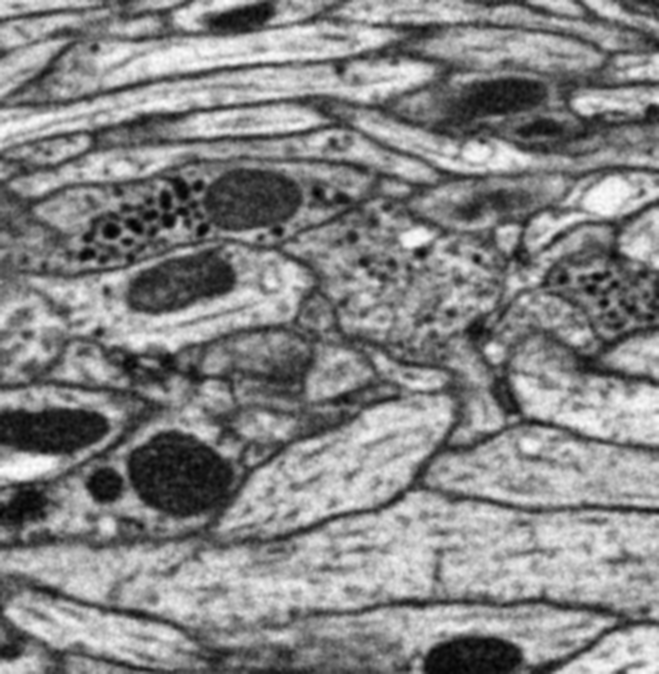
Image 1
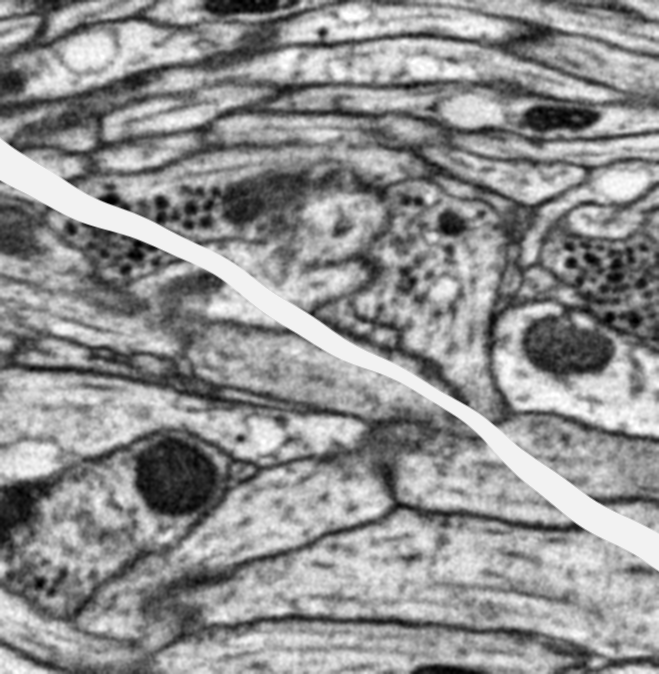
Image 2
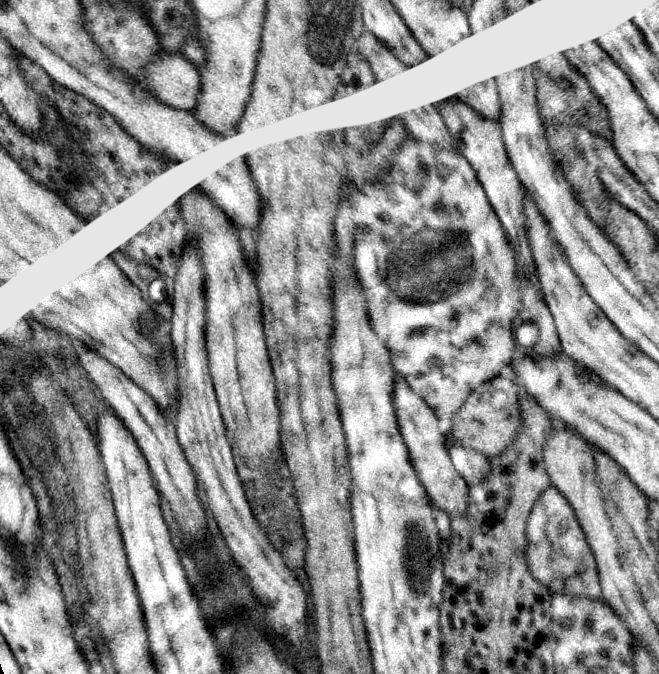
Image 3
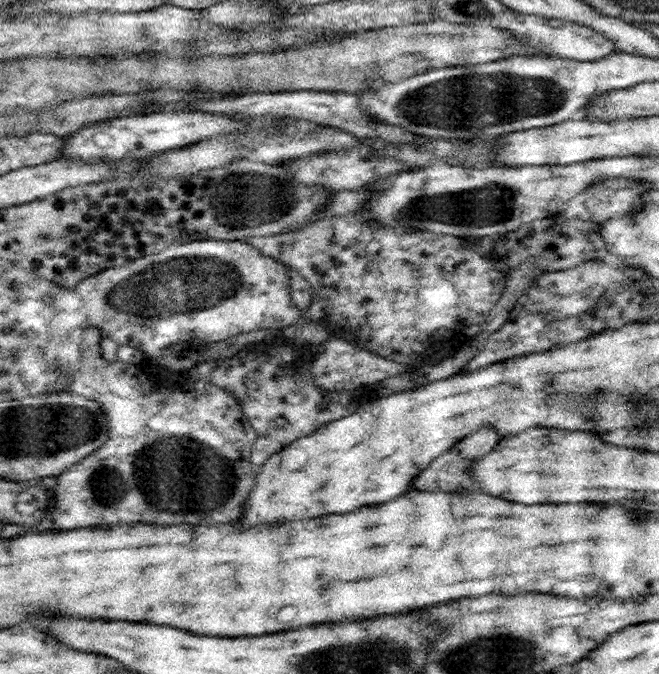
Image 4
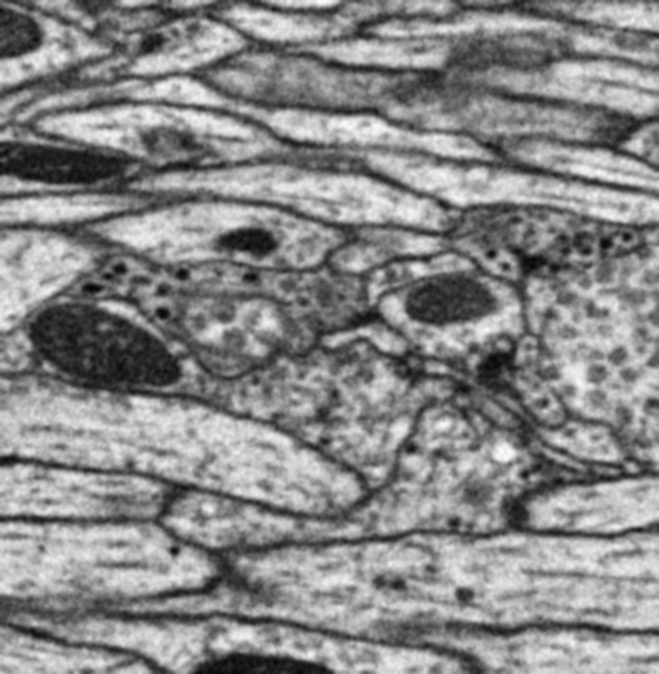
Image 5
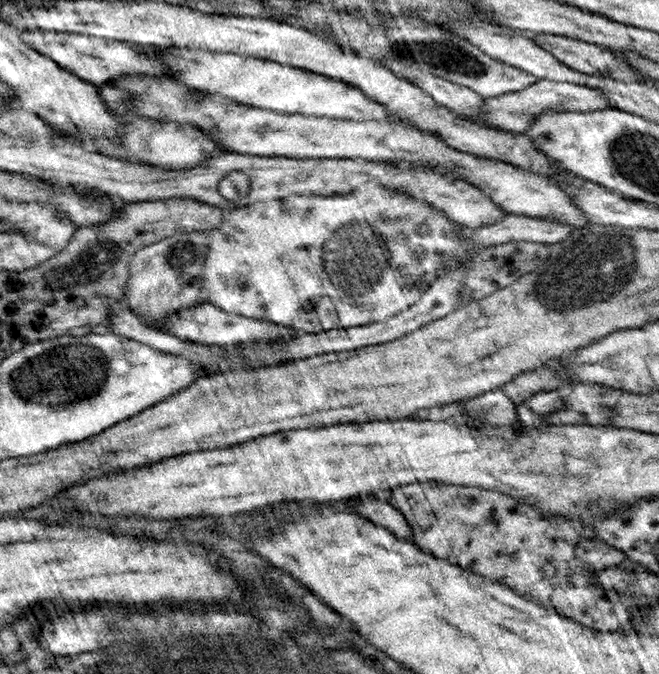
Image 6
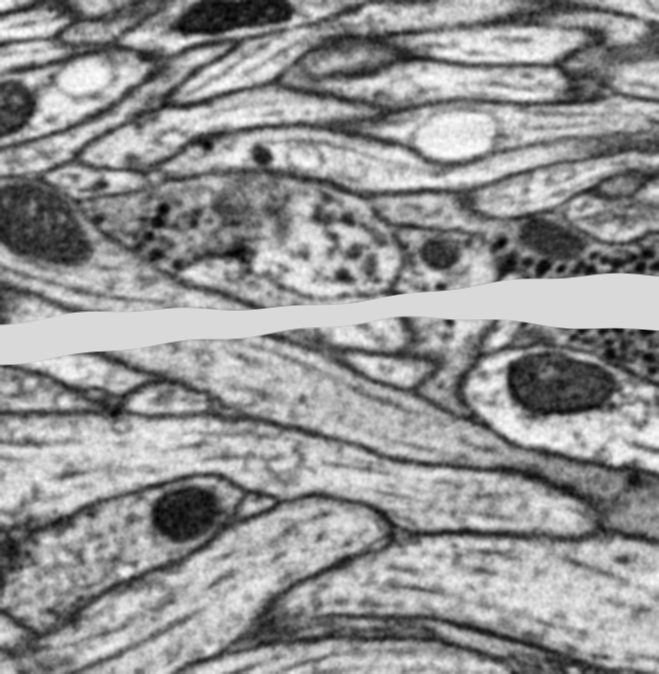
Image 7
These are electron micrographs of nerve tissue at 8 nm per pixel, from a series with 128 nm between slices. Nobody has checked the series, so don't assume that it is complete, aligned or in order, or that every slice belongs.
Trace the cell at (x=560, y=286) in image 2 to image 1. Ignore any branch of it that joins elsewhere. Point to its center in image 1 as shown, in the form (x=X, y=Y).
(x=537, y=311)

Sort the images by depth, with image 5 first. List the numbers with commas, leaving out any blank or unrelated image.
5, 4, 1, 2, 7, 6, 3

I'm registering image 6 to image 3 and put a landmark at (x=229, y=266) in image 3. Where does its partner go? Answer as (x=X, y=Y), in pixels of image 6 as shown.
(x=395, y=442)

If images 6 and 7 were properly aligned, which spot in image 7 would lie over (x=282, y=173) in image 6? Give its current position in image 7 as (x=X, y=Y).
(x=352, y=156)

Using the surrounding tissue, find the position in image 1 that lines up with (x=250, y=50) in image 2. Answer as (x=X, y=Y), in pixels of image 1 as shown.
(x=225, y=66)

